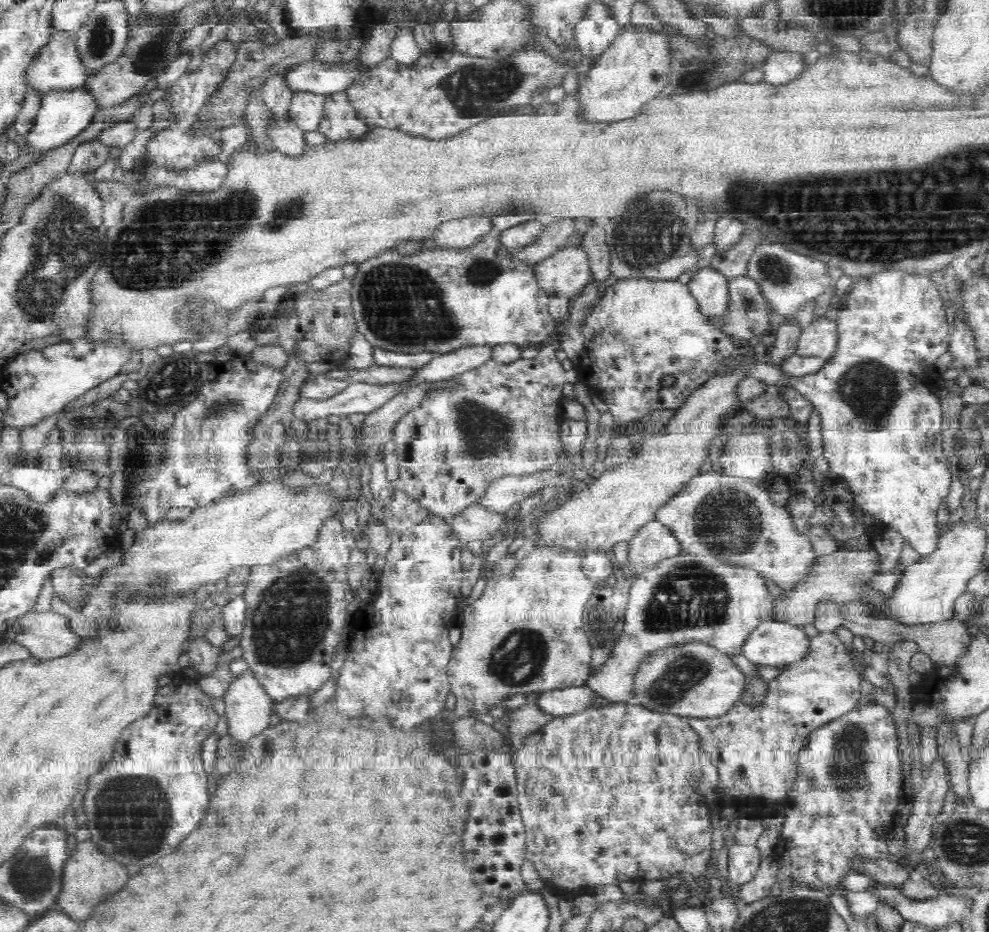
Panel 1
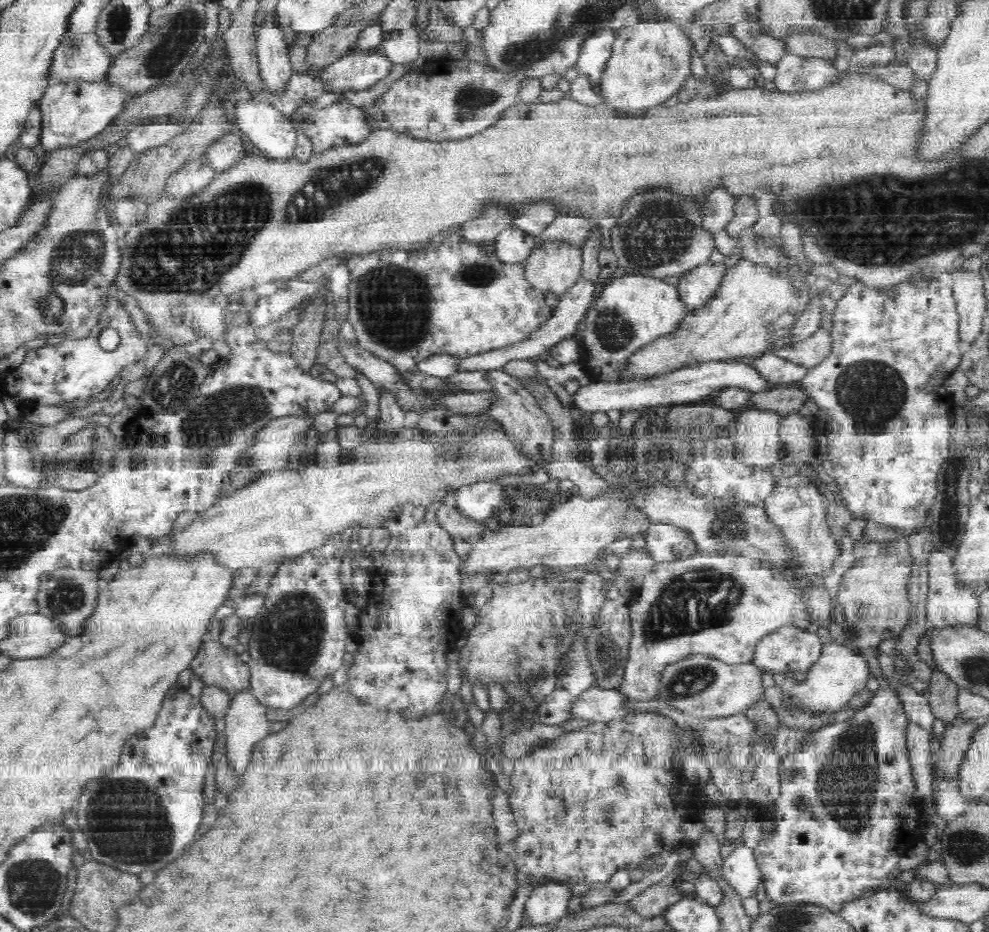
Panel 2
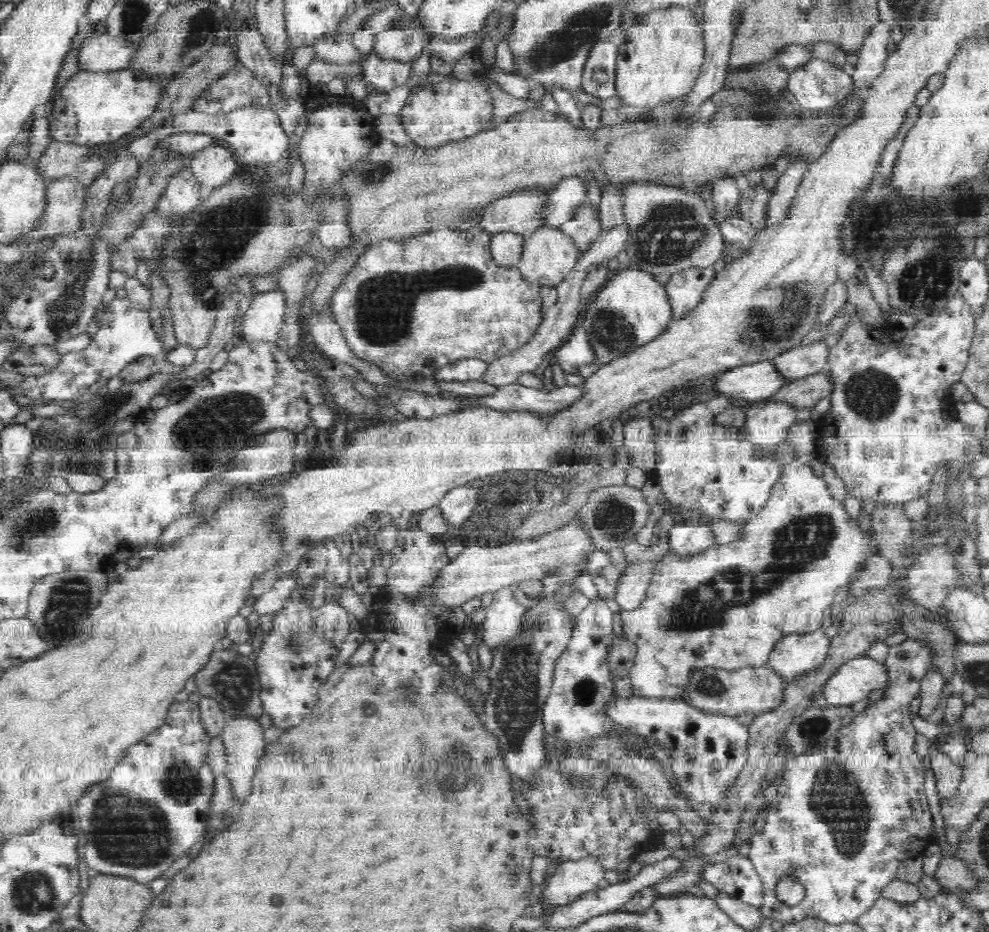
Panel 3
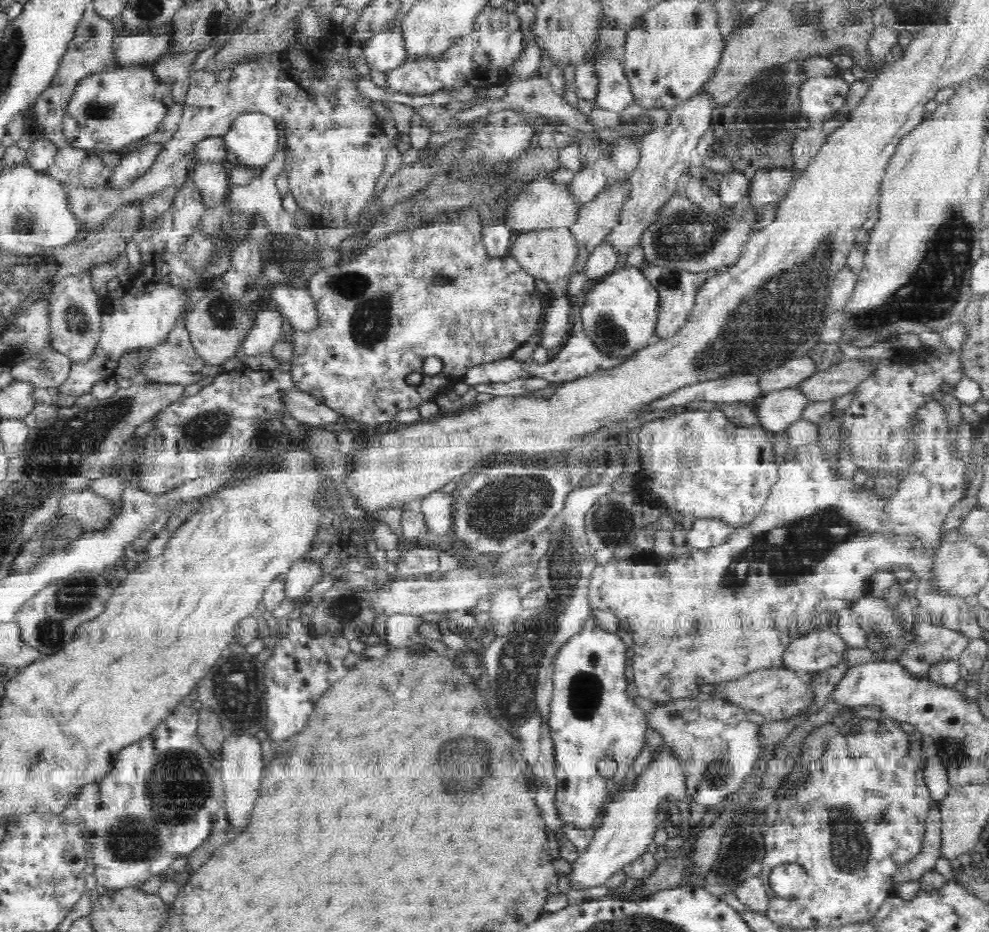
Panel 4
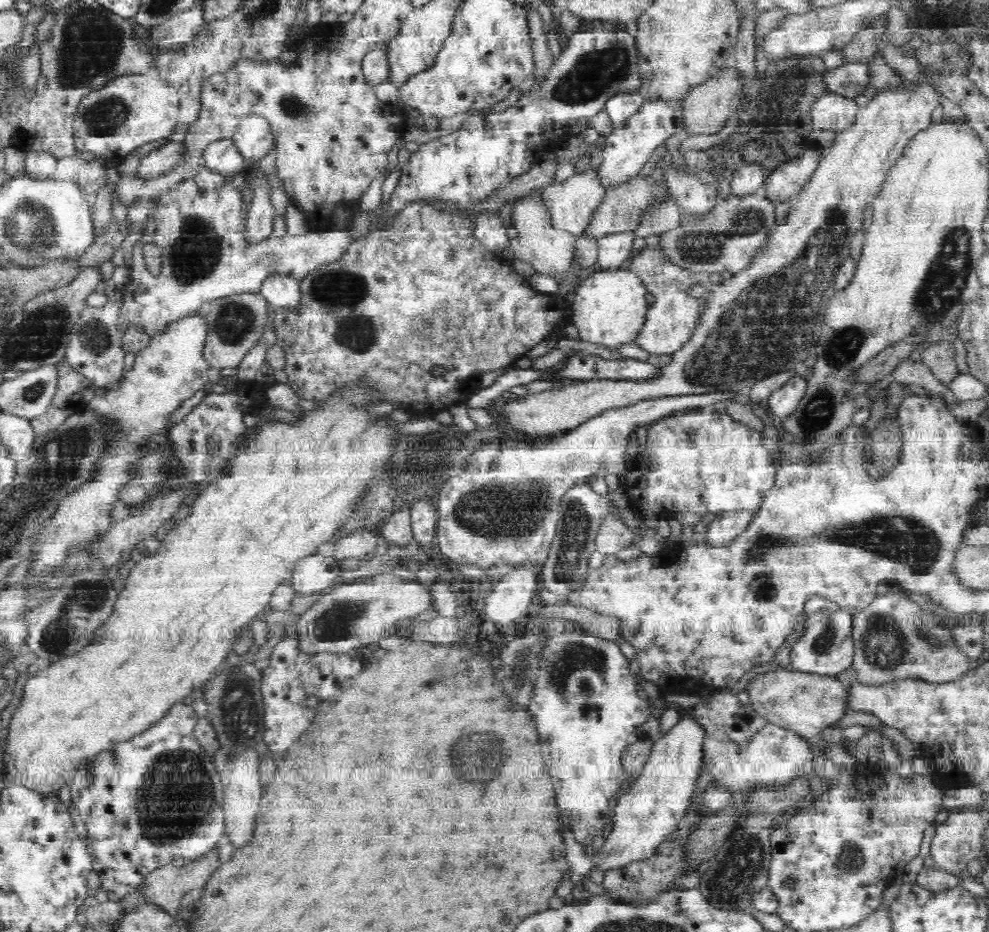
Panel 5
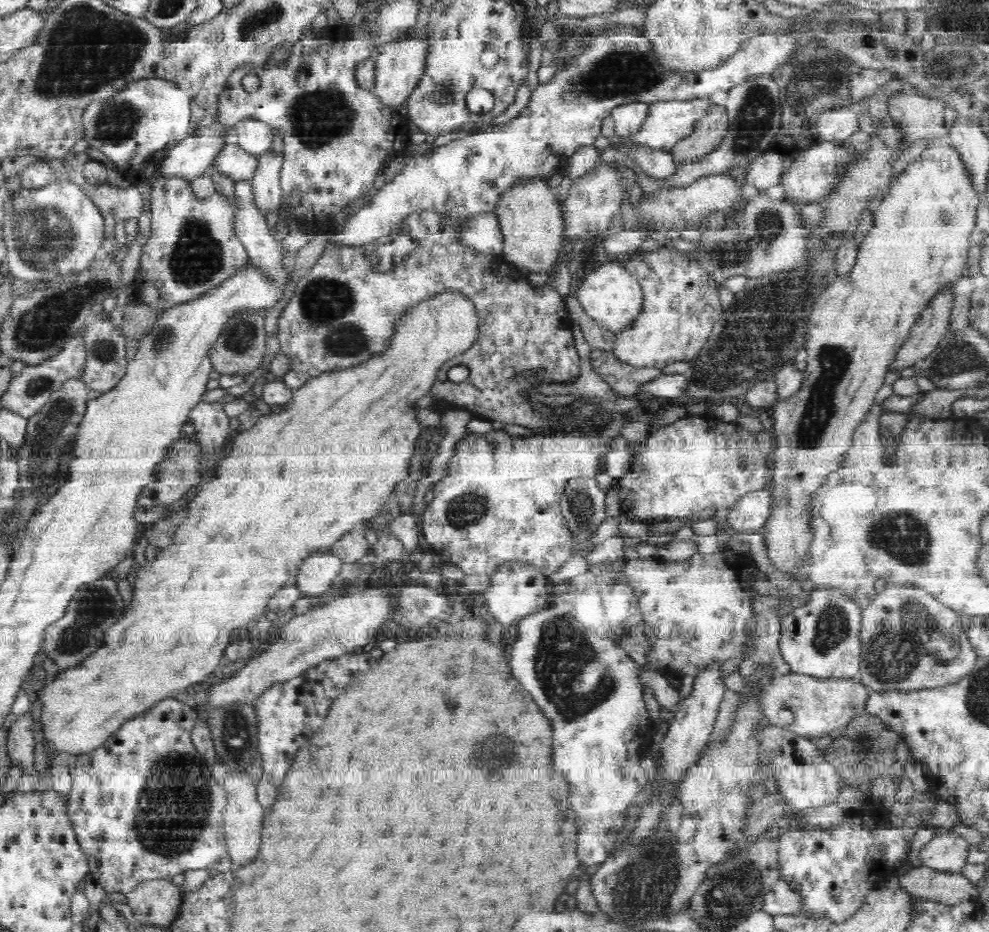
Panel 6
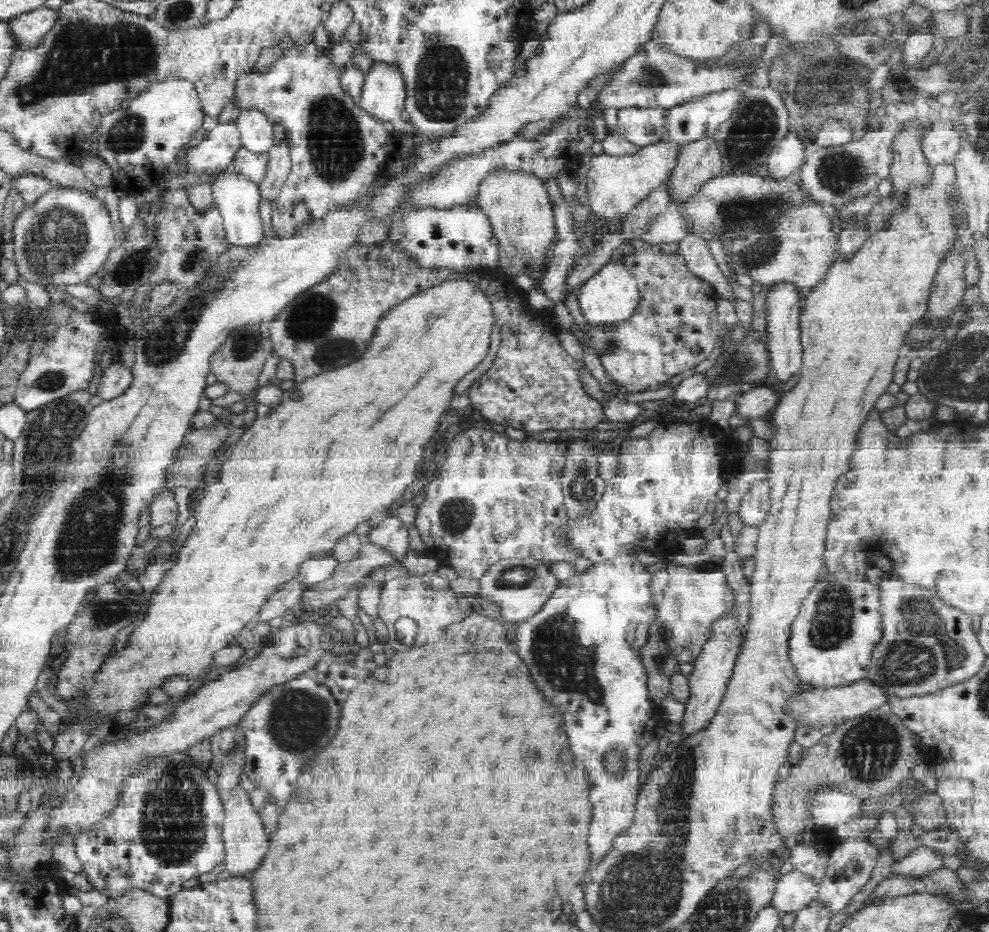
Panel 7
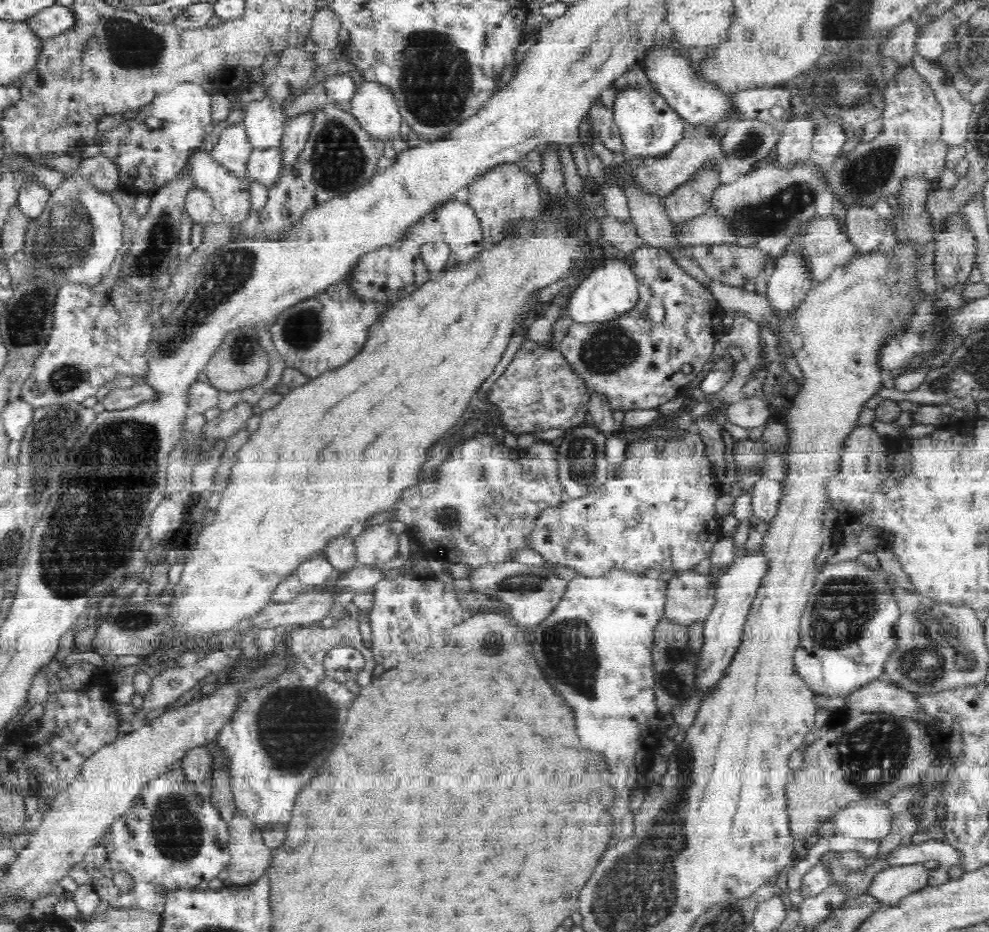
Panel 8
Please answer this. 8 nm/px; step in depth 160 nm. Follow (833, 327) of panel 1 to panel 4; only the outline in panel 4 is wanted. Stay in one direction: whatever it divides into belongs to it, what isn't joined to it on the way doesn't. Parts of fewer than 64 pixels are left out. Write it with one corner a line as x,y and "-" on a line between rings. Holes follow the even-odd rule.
806,355
796,356
761,375
763,392
765,394
778,389
794,389
800,382
816,373
816,370
818,366
813,359

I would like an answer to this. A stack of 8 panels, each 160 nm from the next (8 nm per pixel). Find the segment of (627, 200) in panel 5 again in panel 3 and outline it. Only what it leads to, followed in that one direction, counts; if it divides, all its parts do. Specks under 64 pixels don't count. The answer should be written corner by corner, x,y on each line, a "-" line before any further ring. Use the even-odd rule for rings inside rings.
586,202
576,210
572,218
560,224
558,229
576,243
581,253
586,252
592,241
600,235
598,212

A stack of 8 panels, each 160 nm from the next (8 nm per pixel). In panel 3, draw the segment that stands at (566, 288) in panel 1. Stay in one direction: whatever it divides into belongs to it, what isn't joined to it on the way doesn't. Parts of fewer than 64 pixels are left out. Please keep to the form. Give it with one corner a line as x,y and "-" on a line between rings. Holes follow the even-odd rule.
540,227
529,233
520,262
516,267
526,281
540,286
556,287
574,269
580,256
581,252
576,243
560,232
560,229

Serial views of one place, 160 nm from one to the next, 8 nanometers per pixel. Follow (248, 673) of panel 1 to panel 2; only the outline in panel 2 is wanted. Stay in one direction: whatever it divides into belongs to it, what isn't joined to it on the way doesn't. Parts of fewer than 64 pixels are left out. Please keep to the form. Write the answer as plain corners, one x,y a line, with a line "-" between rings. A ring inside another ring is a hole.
241,687
240,690
234,691
231,695
228,710
224,716
224,731
228,749
227,758
238,774
244,772
244,766
248,764
254,744
270,733
270,728
274,722
268,720
266,710
268,710
268,706
260,702
260,699
256,698
256,695
247,687

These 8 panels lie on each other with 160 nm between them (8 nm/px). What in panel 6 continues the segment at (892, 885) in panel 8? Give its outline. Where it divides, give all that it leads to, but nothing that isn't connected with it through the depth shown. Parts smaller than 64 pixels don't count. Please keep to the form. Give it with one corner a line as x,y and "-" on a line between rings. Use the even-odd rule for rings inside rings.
940,831
923,846
919,858
921,865
938,871
960,873
967,865
970,842
953,831

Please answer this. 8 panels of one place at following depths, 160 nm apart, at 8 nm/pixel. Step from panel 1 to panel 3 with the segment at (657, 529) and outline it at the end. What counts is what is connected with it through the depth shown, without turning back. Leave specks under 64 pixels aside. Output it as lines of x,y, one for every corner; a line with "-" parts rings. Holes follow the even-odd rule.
675,522
668,528
668,552
674,557
700,554
714,545
714,539
706,525

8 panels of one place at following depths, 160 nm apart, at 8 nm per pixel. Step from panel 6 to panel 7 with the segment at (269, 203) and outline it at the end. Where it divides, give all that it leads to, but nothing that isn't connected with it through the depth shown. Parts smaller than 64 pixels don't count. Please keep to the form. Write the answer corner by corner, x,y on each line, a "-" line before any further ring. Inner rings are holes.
286,142
271,147
266,154
267,170
265,178
258,182
258,188
262,199
274,203
291,172
291,159

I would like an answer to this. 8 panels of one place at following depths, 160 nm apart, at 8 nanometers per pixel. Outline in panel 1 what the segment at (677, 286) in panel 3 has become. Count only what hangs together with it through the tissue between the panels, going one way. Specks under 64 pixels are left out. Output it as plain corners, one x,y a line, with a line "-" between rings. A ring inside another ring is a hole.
708,267
700,269
688,285
703,313
721,324
731,308
729,279

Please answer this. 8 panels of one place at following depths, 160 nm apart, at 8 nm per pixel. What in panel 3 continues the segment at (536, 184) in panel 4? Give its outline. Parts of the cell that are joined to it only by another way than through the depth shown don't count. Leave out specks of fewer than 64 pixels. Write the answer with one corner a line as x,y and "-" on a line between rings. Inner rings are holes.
536,192
512,193
490,202
481,212
480,223
474,226
489,235
503,232
528,234
538,229
545,198

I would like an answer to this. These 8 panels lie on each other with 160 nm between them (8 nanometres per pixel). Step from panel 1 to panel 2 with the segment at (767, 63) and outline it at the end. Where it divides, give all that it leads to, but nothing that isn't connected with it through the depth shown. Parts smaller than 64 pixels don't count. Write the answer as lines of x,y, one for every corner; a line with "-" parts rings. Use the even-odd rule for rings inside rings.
785,52
773,63
776,68
774,84
782,91
804,90
805,87
825,86
836,78
839,70
831,60
804,57

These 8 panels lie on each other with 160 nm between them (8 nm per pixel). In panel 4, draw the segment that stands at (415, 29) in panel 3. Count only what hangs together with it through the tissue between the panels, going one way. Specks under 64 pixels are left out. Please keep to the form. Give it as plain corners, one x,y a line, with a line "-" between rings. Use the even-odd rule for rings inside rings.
399,24
367,39
362,52
369,68
382,72
400,66
409,58
403,29

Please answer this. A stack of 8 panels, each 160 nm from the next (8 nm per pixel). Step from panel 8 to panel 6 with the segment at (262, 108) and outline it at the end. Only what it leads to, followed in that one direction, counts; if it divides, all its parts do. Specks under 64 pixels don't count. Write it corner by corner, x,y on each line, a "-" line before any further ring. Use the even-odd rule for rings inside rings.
247,118
234,128
232,139
240,149
257,158
271,151
275,135
273,127
268,123
260,119

